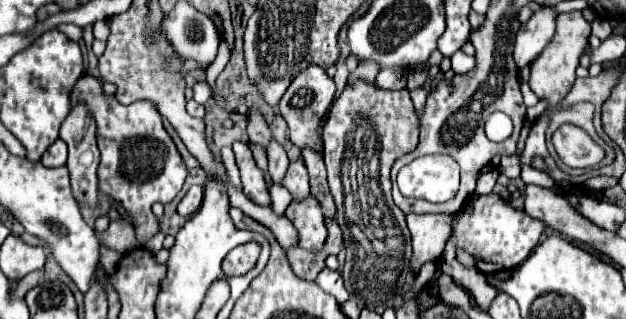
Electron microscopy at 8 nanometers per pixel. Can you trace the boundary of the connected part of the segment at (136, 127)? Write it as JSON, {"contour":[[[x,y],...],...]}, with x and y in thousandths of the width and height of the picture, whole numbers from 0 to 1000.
{"contour":[[[134,235],[115,285],[115,329],[134,317],[157,386],[157,467],[163,505],[157,524],[160,599],[176,611],[195,643],[214,687],[220,755],[230,768],[246,730],[252,730],[252,687],[243,668],[243,643],[272,636],[294,580],[297,524],[288,480],[259,398],[259,367],[236,317],[195,329],[182,298],[163,292],[163,260],[144,235]]]}

